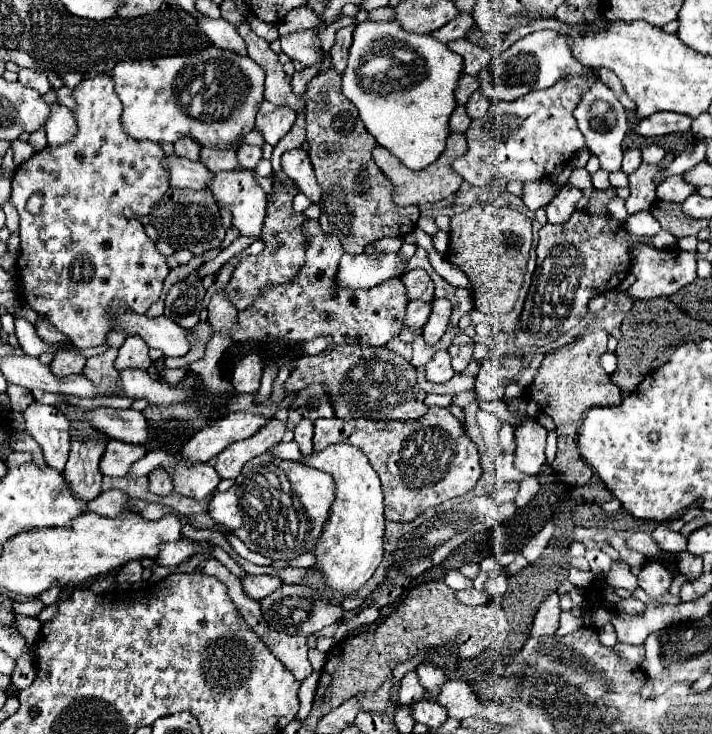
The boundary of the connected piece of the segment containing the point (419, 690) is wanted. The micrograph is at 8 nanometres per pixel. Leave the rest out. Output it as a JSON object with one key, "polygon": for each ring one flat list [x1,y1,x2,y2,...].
{"polygon":[[408,671,408,673,404,675,404,679,402,679,402,683,400,683,396,703,398,703,398,705,400,705,400,703,402,703,402,705,412,705,414,701,422,699,422,695,424,695,424,687,422,687,416,671]]}

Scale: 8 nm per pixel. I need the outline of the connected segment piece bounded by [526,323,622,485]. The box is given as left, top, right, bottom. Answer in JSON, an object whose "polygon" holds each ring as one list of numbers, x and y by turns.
{"polygon":[[594,323,592,327,596,329,546,353,534,383,526,389,526,397,530,395,530,399,534,399,540,405,540,409,548,413,556,423,558,451,554,459,554,471,566,485,586,485,592,477,592,469,584,463,576,445,576,435,586,411,600,405,618,405,622,401,622,391,610,381,610,375,606,375,604,369,598,365,598,357,606,351,608,333,602,329,600,323]]}

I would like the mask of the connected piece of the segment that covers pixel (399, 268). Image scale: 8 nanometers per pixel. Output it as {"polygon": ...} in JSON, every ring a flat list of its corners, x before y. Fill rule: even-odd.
{"polygon":[[380,253,380,255,344,255,340,261,338,281,350,289,366,289,380,285,388,279,400,277,408,271,408,259,396,253]]}

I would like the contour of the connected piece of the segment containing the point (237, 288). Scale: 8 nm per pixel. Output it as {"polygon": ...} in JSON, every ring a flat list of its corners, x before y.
{"polygon":[[282,185,280,193,276,193,276,189,272,189,272,193,268,195,264,235,262,235,262,241,266,243,266,247,260,255,256,255,256,257,252,255,252,257,246,257,244,261,240,261,232,273,232,279,226,285,230,303,236,309,246,309,254,301,254,297,260,293,262,287,266,287,270,283,290,281,296,275,296,271,304,265,304,235,300,231,300,225,306,221,306,217,302,213,292,211,292,199,296,193,298,193,296,187,292,187,288,191]]}

